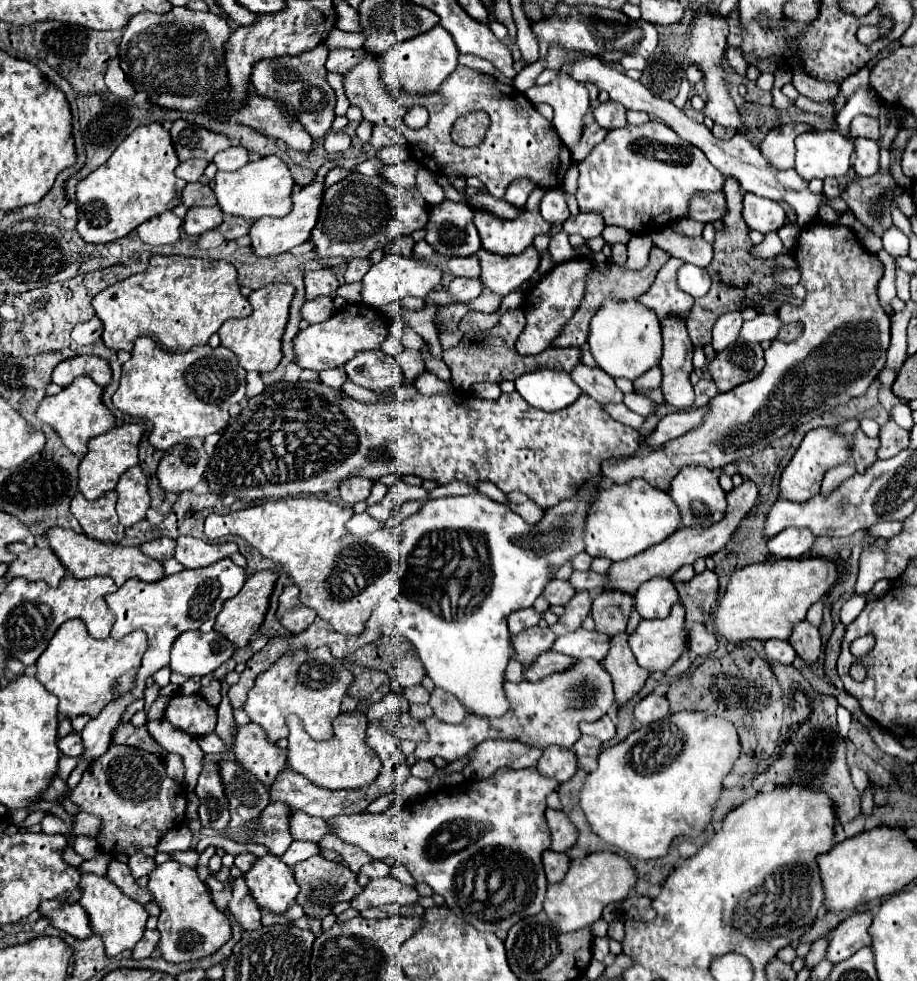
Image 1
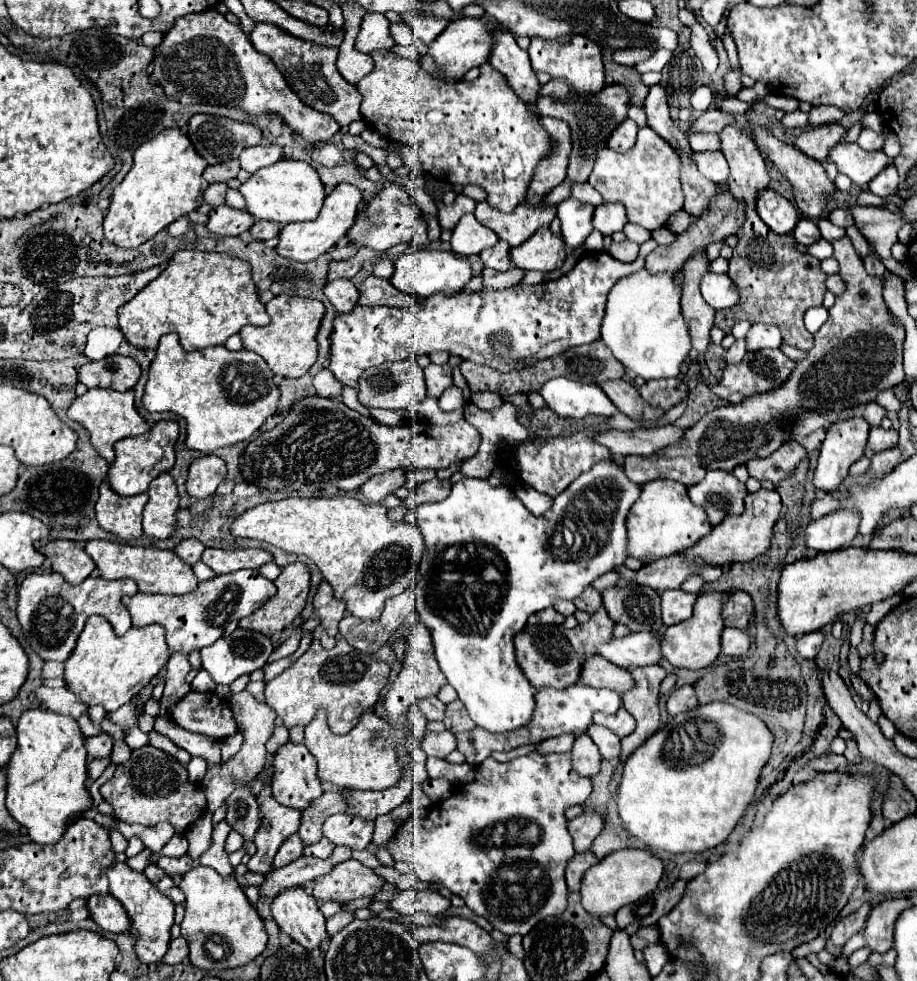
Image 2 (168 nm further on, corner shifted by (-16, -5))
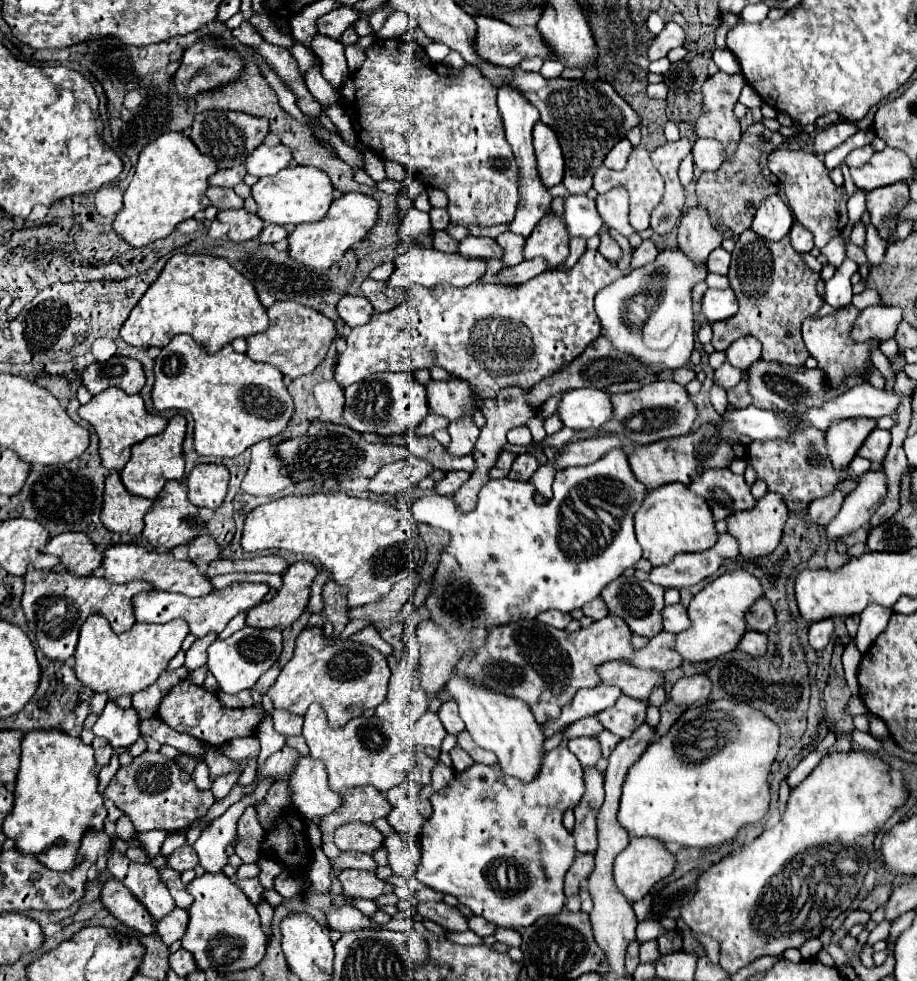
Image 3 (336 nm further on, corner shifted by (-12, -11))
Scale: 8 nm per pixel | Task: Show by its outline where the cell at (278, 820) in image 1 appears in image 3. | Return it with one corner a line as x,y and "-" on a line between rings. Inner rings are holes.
372,786
350,788
348,792
342,792
342,798
344,804
334,814
322,818
322,834
332,834
338,826
348,822
374,822
376,818
388,816
392,810
386,796

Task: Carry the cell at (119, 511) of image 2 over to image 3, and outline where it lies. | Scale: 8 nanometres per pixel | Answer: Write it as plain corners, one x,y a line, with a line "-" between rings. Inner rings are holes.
112,472
106,478
106,490
104,490
104,506
100,520
102,524
112,532
124,532
124,534
140,534
144,530
144,514
150,510
154,500
140,498
130,492
126,492
120,472

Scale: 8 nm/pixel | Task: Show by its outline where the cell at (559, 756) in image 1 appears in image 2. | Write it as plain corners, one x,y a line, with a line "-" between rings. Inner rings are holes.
582,734
574,740
570,754
572,754
572,770
578,776
592,778
600,772
600,760
602,758
600,758
596,744
592,742
592,738
588,734

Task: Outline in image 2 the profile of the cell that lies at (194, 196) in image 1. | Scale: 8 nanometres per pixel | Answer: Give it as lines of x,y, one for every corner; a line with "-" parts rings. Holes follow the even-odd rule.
210,184
204,192
204,202
212,208
222,206
224,204
224,196
226,196
226,184

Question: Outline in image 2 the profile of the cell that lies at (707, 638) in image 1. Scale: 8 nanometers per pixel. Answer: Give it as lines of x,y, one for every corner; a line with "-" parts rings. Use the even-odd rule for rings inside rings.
724,628
722,630
722,654
726,656
742,656
750,648
750,640
746,632
736,628

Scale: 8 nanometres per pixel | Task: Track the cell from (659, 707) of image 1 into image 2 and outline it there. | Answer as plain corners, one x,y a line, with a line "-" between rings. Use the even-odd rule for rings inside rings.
680,686
676,688
668,700
666,700
666,710
670,716
676,716
680,712
688,712
692,708
696,708
696,694
694,694
694,686

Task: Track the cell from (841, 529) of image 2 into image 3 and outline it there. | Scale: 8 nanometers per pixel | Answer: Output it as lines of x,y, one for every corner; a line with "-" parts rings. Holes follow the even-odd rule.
882,466
862,474
858,478
856,488
846,496
836,518
824,528
826,536
844,538
854,530
862,528
876,512
876,508
882,504
886,494
888,494
888,480

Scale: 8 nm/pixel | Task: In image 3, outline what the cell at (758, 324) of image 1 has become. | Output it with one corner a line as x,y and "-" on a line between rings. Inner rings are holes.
752,336
738,338
728,350
726,350
726,362
732,364
738,370
748,370
756,360
760,360
760,342

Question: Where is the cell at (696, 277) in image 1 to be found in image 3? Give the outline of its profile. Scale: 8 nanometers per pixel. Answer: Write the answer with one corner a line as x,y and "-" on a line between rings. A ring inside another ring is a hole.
708,288
708,292
702,298
702,314
710,324
732,318
736,312
738,312
738,302
730,288
726,290

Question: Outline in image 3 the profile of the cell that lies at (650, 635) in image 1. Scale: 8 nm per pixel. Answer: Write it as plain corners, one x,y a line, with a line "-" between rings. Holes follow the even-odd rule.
732,570
718,576
692,598
688,606
692,624
688,630
678,634
676,652
680,652
684,662
716,660
718,656
732,652
746,632
746,612
758,598
762,598
762,594
764,590
760,580
746,570

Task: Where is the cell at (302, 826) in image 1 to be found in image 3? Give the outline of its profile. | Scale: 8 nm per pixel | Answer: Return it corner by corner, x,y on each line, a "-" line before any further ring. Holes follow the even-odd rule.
350,822
350,824
340,826
334,832
334,844
342,852
344,850
356,850
356,852
368,852
368,854
372,854
374,850
380,848
382,840
384,840
384,836
372,824

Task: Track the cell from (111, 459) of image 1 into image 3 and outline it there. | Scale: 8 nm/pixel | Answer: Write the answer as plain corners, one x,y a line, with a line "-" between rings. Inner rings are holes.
174,416
164,428
164,432
136,444
136,448
132,448
128,464
120,472
128,492
142,498
156,498
168,480
180,480
184,476
184,454
182,454
184,436
186,436
186,418

